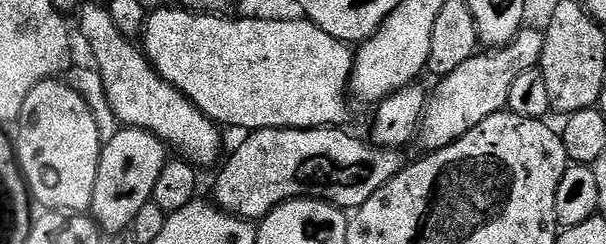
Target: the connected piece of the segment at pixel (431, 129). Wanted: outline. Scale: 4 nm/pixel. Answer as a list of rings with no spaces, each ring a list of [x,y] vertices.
[[[521,28],[510,44],[477,52],[475,57],[466,59],[466,63],[462,63],[458,71],[443,77],[439,82],[440,90],[433,101],[431,98],[418,130],[418,141],[425,145],[425,150],[444,149],[466,135],[466,131],[478,127],[482,119],[490,119],[490,115],[503,113],[508,109],[510,87],[514,87],[514,79],[518,79],[518,75],[528,69],[537,68],[542,59],[544,34],[539,28],[528,28]]]

